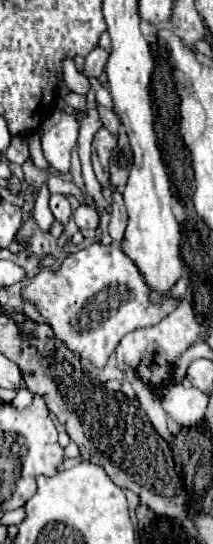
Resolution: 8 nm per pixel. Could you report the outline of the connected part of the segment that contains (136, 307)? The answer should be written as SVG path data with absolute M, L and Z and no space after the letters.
M94 242L92 246L70 254L58 270L40 270L30 278L30 284L20 290L22 298L48 322L54 338L96 368L102 368L108 362L108 356L128 332L160 322L180 304L182 298L192 294L186 278L178 280L162 306L150 304L148 292L150 290L134 262L114 242L110 246Z

